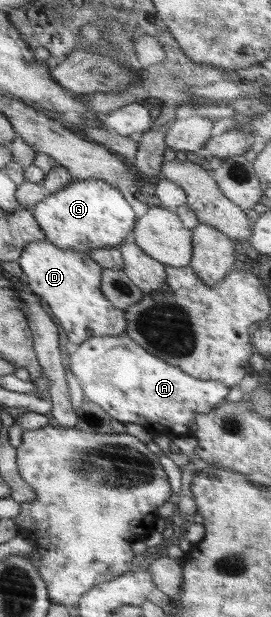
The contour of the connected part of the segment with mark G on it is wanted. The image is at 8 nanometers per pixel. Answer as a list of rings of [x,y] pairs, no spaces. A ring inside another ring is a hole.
[[[72,180],[62,190],[48,194],[32,207],[45,238],[58,248],[88,253],[93,248],[118,248],[134,228],[136,216],[118,188],[103,180]]]

